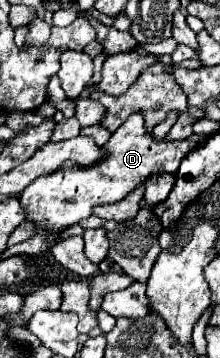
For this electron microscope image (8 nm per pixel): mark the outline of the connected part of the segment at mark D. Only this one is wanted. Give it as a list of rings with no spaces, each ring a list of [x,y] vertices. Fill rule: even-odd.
[[[135,112],[121,124],[121,128],[113,132],[109,142],[105,144],[107,156],[103,162],[91,168],[77,168],[77,164],[67,162],[61,170],[37,178],[23,190],[21,206],[27,212],[27,220],[33,220],[37,224],[37,232],[49,230],[53,232],[51,238],[55,238],[63,228],[69,228],[79,220],[91,216],[91,210],[95,206],[123,200],[123,196],[131,194],[149,176],[175,174],[183,156],[187,156],[187,152],[191,152],[203,140],[203,134],[191,134],[185,140],[155,140],[145,128],[143,114]],[[69,198],[75,198],[75,202],[67,202]]]

